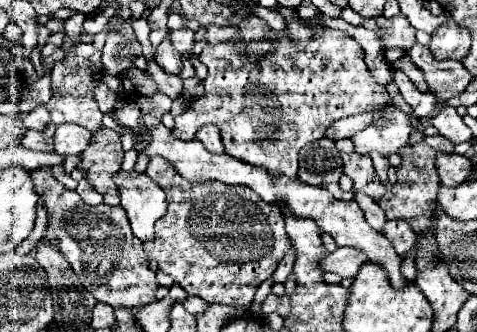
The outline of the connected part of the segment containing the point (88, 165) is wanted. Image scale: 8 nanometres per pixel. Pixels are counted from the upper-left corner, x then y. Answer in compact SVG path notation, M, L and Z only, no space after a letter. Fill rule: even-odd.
M102 127L92 135L86 151L78 155L78 169L84 171L84 179L94 187L94 191L102 195L118 195L118 189L112 183L112 175L120 171L122 155L124 151L120 145L120 135L112 129Z

